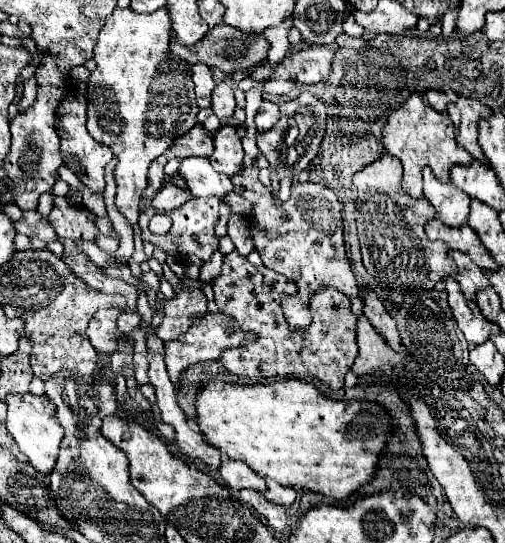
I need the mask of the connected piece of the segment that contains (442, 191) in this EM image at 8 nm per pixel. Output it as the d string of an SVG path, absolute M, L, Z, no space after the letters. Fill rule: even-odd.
M429 167L423 169L423 195L437 209L437 217L449 227L461 227L469 217L469 197L451 181L441 183Z

